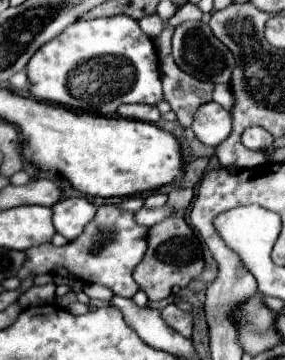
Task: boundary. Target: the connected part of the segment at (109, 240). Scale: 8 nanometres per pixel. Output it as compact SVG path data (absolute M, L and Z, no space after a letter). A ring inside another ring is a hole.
M103 204L97 208L95 218L85 226L81 238L75 238L61 248L45 244L29 248L25 268L17 276L23 280L29 272L47 274L53 272L55 266L65 266L85 284L101 284L111 288L115 294L129 298L139 290L137 282L133 280L133 268L141 262L147 250L147 232L149 232L147 226L137 224L135 212L123 210L115 204Z

